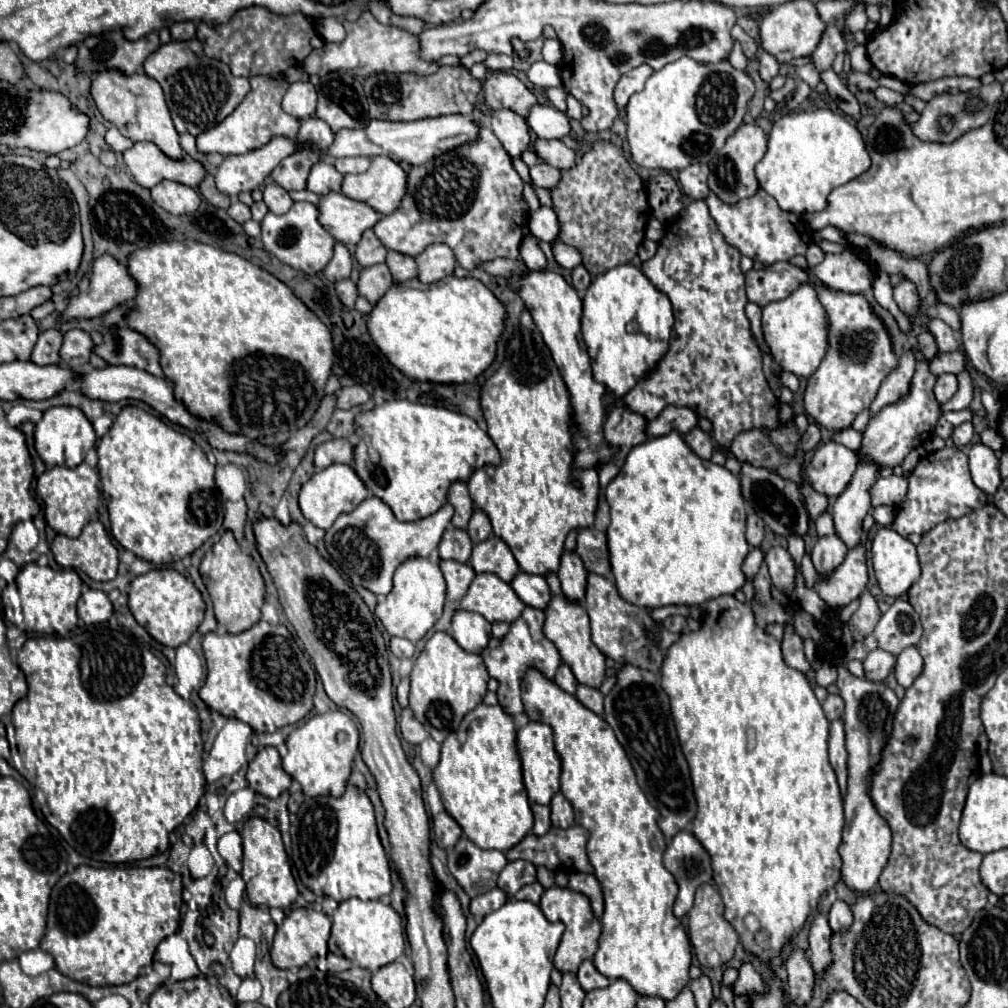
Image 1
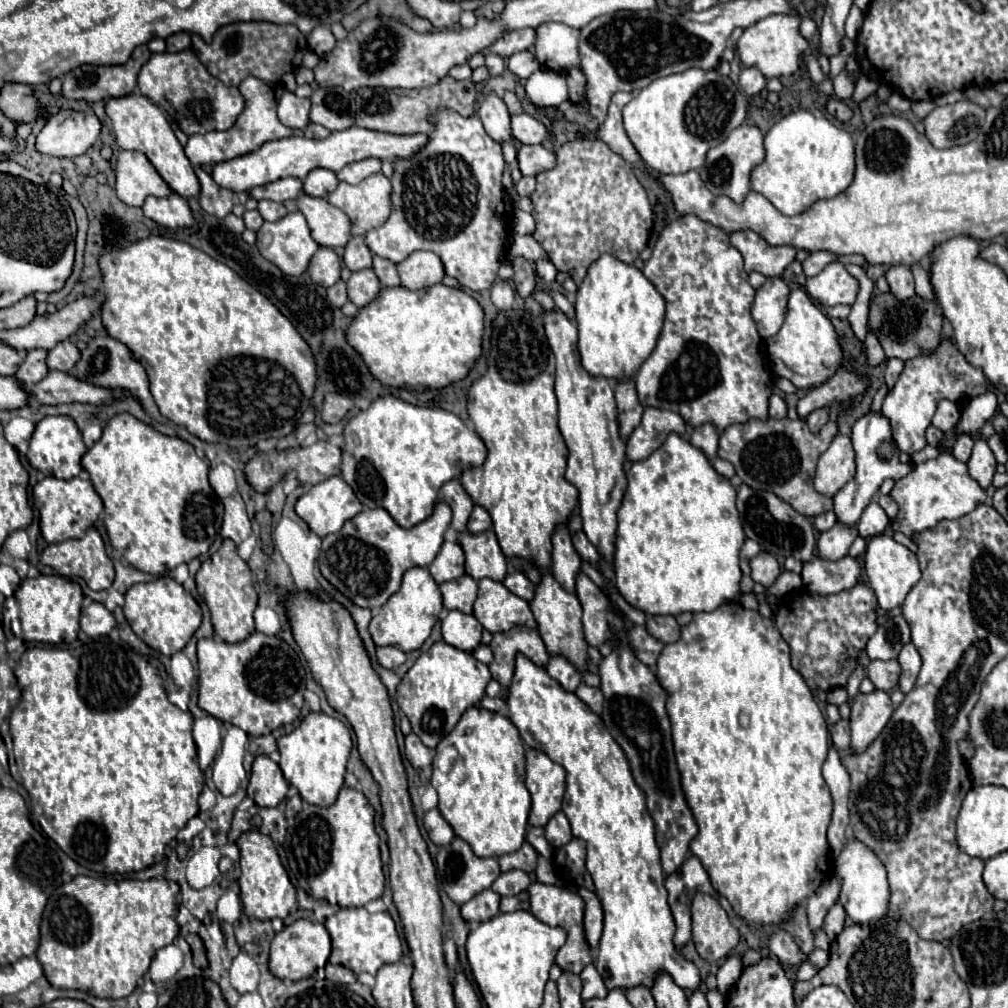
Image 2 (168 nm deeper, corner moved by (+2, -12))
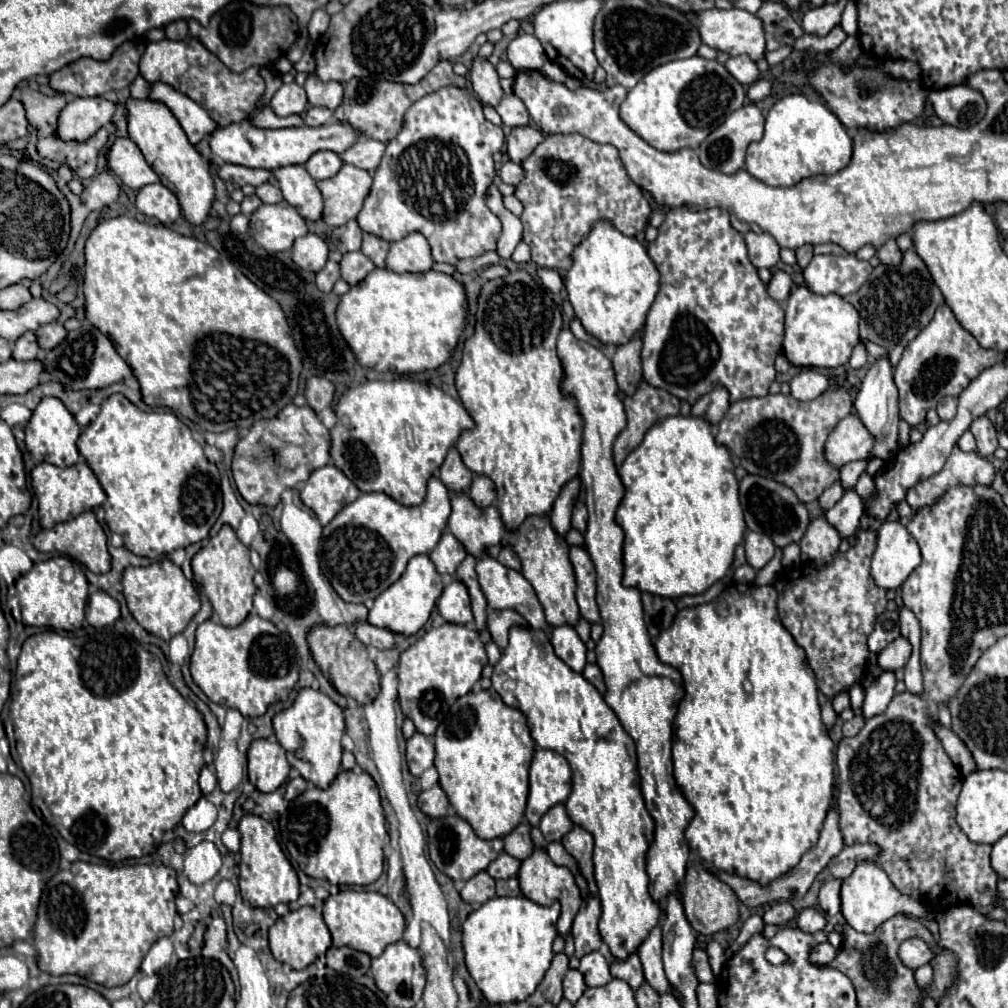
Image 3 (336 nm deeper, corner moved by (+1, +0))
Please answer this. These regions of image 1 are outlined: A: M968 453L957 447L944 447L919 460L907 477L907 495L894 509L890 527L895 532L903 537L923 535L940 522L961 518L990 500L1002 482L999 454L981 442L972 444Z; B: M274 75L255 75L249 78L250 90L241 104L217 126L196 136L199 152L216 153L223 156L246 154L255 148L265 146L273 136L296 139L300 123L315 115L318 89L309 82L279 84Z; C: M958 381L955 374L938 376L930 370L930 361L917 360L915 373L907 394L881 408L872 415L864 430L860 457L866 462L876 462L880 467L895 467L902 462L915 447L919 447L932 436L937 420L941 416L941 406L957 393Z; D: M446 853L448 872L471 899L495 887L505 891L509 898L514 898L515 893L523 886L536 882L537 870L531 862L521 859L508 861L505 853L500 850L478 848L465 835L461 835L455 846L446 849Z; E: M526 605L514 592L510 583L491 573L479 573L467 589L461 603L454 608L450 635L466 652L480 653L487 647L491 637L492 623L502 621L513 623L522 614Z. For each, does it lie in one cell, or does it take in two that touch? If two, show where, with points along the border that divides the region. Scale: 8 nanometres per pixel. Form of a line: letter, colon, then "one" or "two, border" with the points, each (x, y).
A: two, border (968, 454), (967, 464), (972, 481), (990, 496)
B: two, border (286, 86), (281, 99), (281, 107), (300, 122)
C: two, border (938, 376), (934, 383), (933, 395), (941, 405)
D: two, border (507, 860), (498, 873), (496, 879), (497, 886)
E: two, border (455, 607), (476, 611), (491, 623)

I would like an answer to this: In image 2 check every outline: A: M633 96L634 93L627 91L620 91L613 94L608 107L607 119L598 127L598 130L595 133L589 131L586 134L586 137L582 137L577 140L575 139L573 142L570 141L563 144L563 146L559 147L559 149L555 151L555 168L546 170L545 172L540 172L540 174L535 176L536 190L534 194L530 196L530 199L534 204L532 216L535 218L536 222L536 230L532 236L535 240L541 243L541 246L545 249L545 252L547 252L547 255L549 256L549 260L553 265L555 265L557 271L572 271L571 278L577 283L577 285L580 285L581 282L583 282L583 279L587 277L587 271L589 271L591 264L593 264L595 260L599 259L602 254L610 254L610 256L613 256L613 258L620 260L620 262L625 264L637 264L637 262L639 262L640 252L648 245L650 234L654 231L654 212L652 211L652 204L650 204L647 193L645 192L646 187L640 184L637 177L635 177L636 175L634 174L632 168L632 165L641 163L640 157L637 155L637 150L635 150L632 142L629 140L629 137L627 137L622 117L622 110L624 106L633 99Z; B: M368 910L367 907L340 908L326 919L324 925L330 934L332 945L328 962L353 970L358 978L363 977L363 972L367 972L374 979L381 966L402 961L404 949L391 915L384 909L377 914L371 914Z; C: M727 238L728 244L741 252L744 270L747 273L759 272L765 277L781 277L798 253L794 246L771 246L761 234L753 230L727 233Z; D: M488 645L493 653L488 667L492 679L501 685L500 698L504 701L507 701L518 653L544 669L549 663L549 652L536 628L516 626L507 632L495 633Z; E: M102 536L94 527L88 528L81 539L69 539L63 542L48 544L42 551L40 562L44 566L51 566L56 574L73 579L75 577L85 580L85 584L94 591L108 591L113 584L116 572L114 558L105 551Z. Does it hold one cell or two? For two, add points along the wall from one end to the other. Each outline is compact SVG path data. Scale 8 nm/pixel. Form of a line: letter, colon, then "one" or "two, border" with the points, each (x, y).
A: two, border (585, 137), (601, 139), (631, 165)
B: one
C: one
D: one
E: one

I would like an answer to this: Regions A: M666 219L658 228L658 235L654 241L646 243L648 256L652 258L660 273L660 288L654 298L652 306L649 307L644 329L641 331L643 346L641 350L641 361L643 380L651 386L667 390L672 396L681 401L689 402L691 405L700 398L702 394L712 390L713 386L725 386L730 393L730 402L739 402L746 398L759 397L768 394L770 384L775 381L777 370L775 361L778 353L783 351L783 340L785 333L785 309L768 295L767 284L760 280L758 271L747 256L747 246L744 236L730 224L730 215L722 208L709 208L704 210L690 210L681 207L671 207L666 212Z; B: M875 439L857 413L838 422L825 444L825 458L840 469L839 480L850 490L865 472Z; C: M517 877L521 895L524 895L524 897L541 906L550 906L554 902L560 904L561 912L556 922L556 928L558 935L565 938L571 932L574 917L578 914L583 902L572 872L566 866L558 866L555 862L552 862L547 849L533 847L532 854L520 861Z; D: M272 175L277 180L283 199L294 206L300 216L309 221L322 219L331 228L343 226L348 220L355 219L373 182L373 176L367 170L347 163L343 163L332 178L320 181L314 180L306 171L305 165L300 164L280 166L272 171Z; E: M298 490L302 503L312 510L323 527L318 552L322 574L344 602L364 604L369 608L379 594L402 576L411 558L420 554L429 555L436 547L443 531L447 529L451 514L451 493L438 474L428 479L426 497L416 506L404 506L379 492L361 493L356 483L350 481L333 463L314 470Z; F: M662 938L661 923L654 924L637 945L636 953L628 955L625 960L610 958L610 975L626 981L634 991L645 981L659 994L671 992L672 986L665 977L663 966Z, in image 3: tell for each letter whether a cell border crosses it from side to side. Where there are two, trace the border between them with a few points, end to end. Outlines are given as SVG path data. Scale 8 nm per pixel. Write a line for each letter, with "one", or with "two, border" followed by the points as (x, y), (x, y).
A: one
B: two, border (867, 459), (848, 461), (840, 468)
C: one
D: two, border (317, 181), (317, 189), (323, 202), (321, 218)
E: two, border (361, 493), (352, 501), (349, 501), (323, 527)
F: two, border (635, 953), (641, 967), (645, 980)

